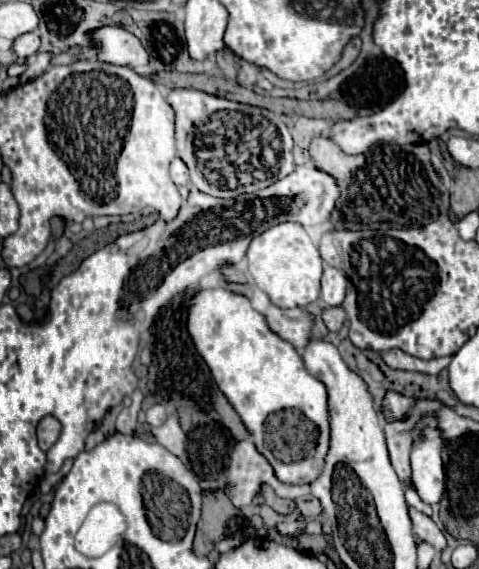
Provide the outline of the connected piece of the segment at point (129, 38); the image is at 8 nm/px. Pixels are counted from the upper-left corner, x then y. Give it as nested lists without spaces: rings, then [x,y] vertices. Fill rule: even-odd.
[[[103,26],[91,32],[91,36],[99,48],[99,60],[103,62],[129,66],[135,70],[149,64],[149,54],[141,46],[139,38],[121,26]]]

